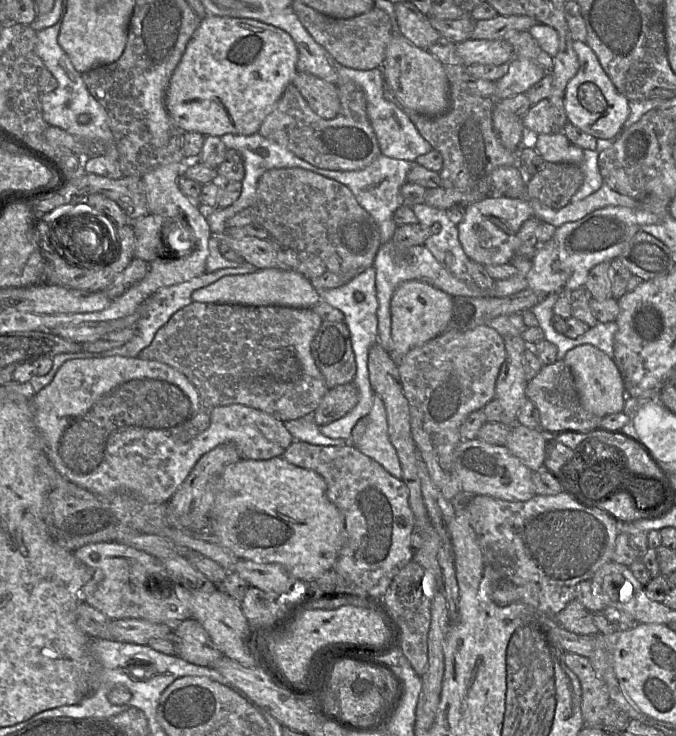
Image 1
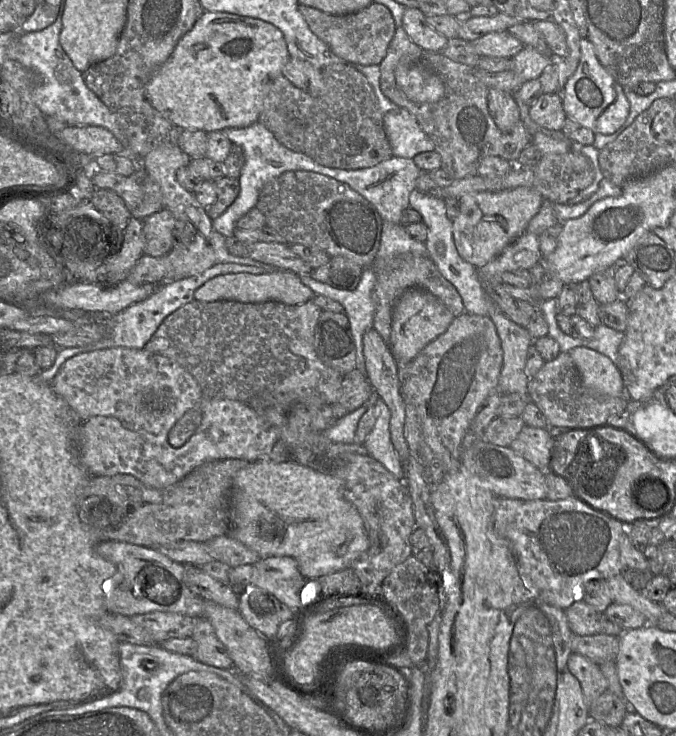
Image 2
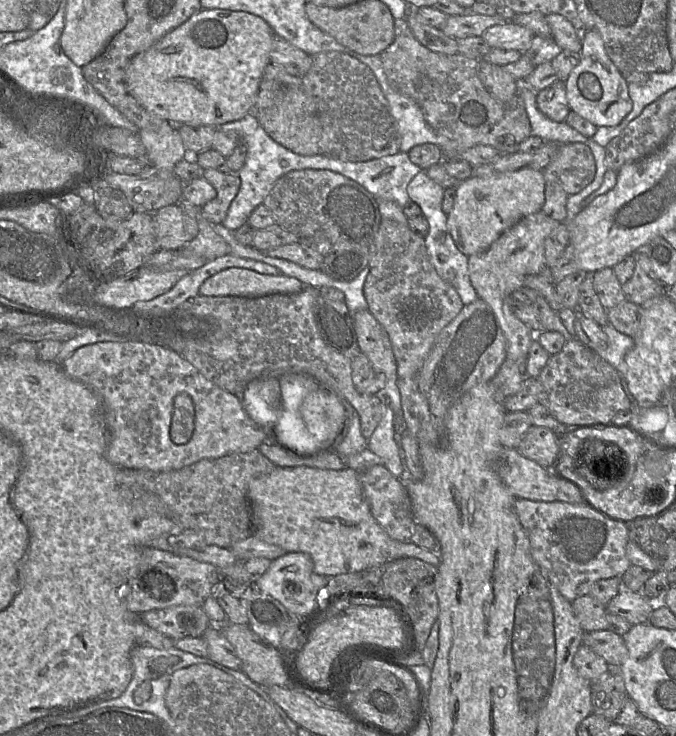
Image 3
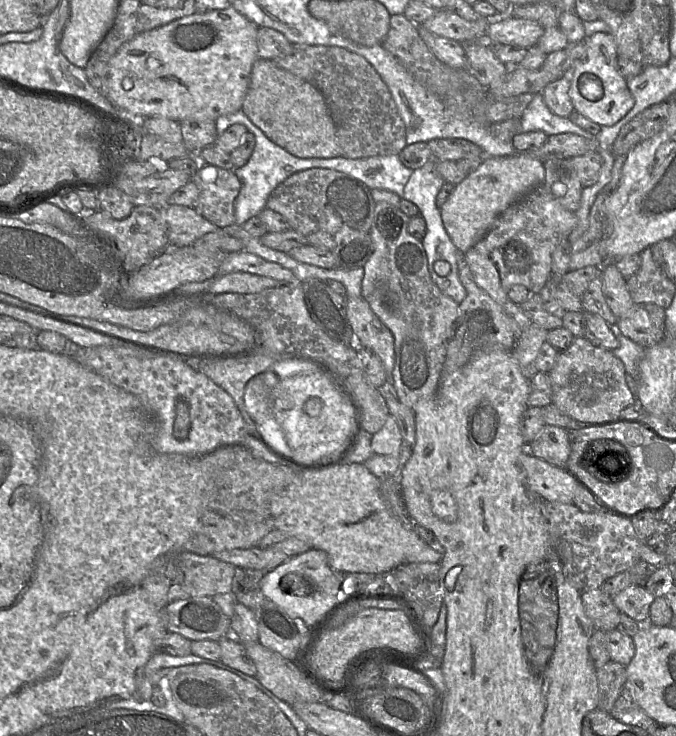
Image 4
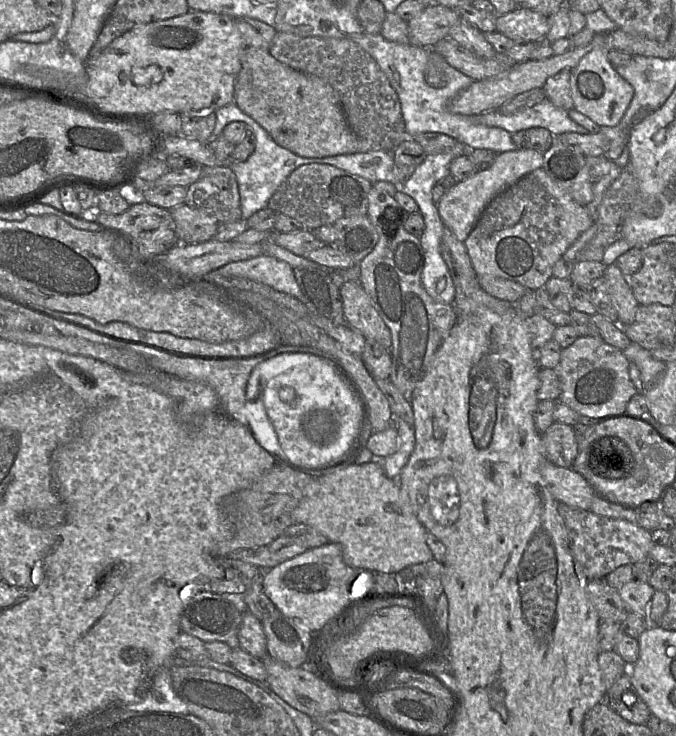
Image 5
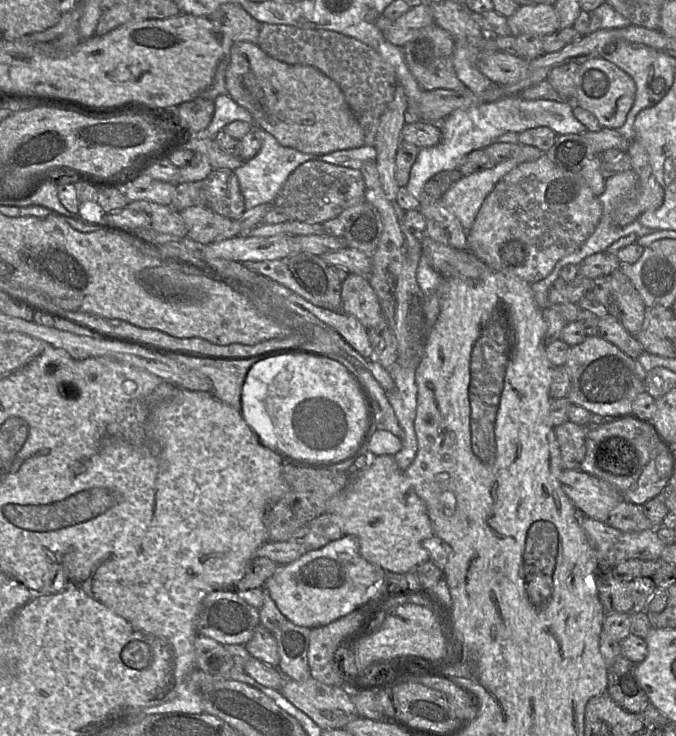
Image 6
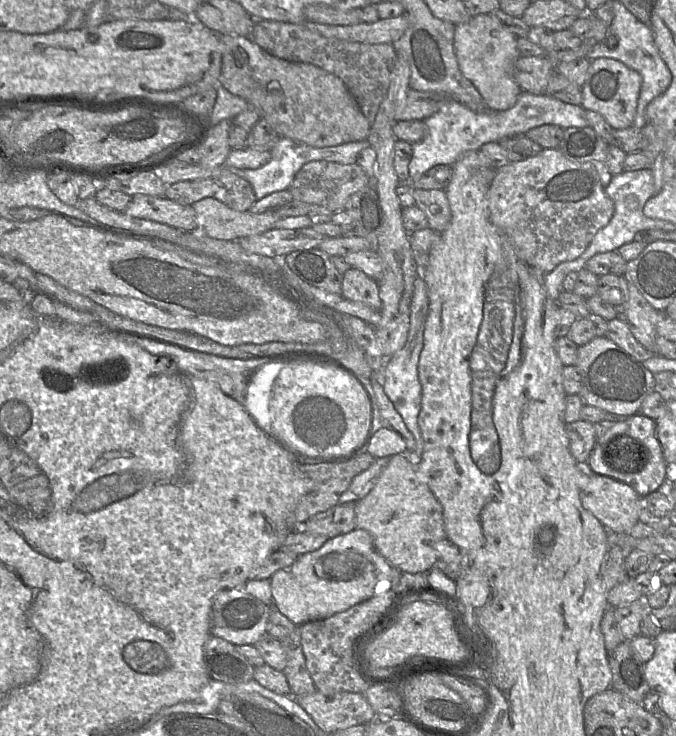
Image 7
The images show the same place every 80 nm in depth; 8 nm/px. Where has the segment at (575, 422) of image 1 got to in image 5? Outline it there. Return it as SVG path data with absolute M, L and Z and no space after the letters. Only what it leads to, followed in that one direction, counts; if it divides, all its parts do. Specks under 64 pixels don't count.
M593 336L578 337L570 346L562 349L558 365L554 368L562 386L557 402L567 405L582 416L609 419L626 413L626 407L637 390L629 376L630 362L622 350Z

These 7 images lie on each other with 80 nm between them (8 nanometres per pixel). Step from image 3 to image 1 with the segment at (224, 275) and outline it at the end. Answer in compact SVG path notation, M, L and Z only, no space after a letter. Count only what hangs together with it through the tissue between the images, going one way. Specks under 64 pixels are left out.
M265 268L251 274L224 276L206 287L195 290L192 300L211 304L312 308L321 301L321 297L304 275L289 269Z

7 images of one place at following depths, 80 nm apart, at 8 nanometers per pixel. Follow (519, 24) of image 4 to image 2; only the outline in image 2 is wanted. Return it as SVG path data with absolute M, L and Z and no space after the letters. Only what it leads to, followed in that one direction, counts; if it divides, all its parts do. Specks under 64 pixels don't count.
M508 30L485 34L472 40L471 45L480 57L512 58L524 48Z

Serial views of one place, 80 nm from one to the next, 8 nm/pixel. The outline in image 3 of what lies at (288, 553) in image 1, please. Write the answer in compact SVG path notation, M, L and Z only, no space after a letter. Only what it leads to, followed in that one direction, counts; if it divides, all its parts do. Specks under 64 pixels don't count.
M346 465L341 470L306 466L275 467L272 472L251 481L247 493L249 498L247 504L248 532L267 543L281 547L287 553L302 552L310 555L313 561L313 570L320 576L333 577L360 572L406 557L416 558L434 566L438 566L440 563L437 552L421 548L411 541L400 542L388 536L371 513L359 472Z

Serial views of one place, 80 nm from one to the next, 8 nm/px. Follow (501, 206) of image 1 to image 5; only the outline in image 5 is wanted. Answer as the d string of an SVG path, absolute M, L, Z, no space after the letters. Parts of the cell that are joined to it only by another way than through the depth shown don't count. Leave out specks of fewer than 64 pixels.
M520 148L497 154L490 167L456 183L443 195L438 203L438 211L444 226L449 228L459 241L465 242L488 203L527 174L541 168L543 157L543 153L539 151Z

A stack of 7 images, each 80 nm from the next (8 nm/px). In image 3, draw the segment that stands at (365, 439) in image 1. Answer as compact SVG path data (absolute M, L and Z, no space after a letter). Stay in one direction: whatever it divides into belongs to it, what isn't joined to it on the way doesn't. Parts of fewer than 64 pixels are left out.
M385 403L381 421L367 440L367 449L382 459L382 465L395 477L403 475L401 448L395 431L395 415Z

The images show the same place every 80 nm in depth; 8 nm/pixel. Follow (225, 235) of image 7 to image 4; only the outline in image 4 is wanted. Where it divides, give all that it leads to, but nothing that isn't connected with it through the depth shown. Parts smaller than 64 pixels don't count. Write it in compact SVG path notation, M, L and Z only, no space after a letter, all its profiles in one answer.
M166 205L163 217L167 226L170 248L186 248L217 227L193 207Z

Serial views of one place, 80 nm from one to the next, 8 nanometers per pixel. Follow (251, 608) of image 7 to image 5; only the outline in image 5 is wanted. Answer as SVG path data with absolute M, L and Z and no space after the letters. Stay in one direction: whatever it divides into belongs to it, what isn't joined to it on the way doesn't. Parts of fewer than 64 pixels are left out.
M200 591L185 605L180 616L180 630L204 643L219 641L233 649L239 647L237 635L243 612L221 594Z

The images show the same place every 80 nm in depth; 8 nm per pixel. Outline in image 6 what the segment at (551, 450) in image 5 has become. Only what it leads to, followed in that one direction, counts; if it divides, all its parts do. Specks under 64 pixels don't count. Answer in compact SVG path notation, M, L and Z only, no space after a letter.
M566 421L554 427L564 469L578 469L586 454L585 426Z

